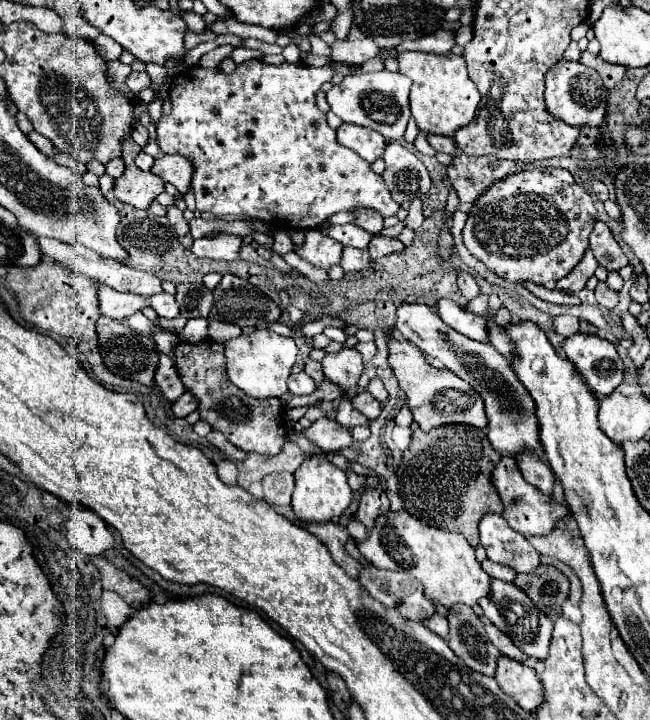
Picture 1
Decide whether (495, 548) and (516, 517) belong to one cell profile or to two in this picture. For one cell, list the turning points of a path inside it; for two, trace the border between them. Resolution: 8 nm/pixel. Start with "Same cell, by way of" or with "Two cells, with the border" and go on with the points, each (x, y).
Two cells, with the border (501, 514), (510, 525), (510, 528), (513, 528), (528, 539)

